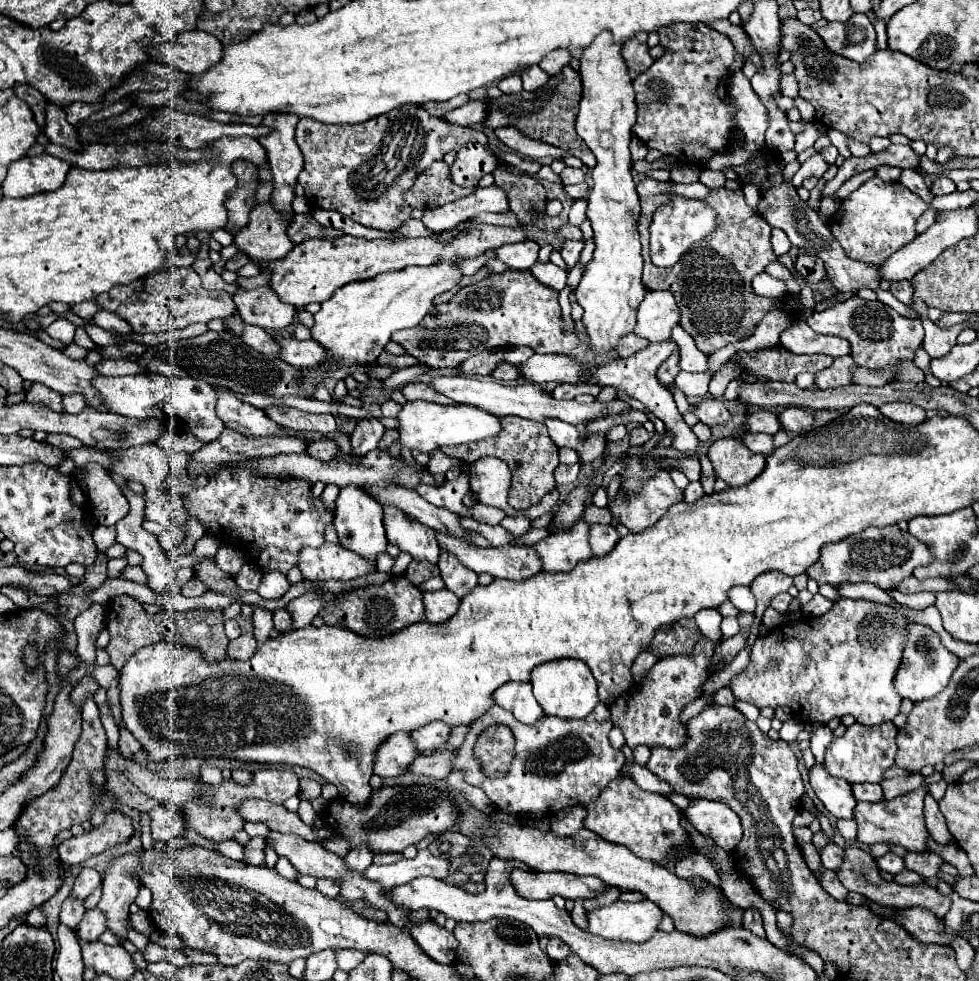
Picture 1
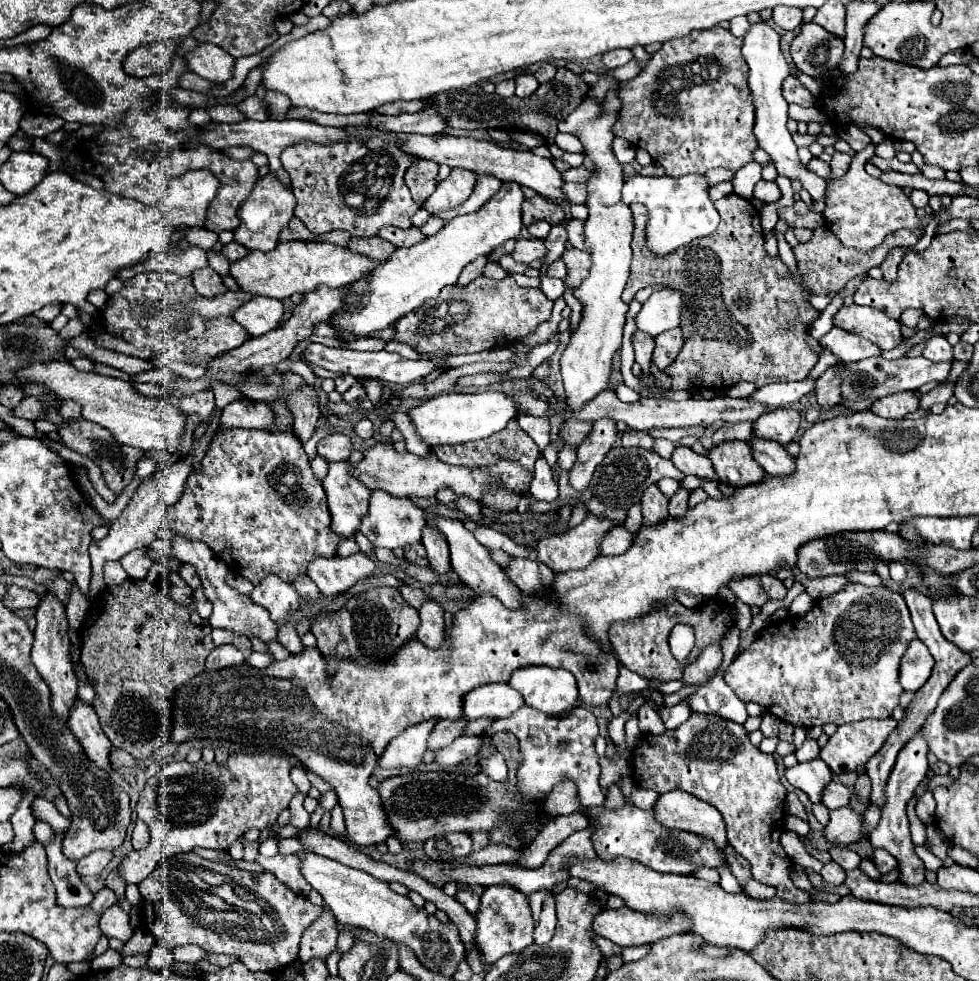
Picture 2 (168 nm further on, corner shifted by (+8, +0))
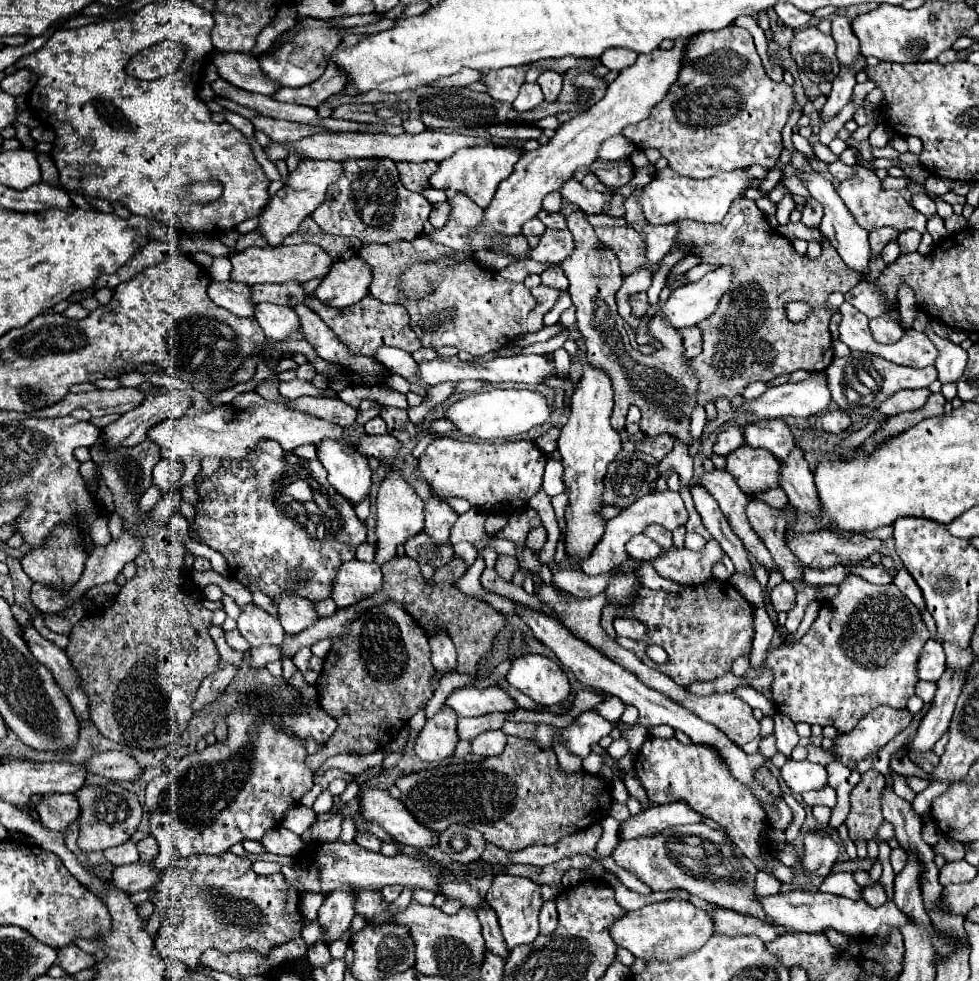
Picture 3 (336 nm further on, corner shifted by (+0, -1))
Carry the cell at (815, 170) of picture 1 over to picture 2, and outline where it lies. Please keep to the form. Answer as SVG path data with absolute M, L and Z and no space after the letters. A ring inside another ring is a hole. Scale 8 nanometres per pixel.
M812 158L810 164L808 164L808 170L812 170L814 174L822 176L822 178L828 178L830 176L830 164L828 162L822 162L818 158Z

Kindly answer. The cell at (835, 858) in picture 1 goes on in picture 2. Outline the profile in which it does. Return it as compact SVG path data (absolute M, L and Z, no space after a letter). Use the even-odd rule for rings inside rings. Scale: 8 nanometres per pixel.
M828 862L828 864L824 864L824 868L822 868L820 874L822 874L824 882L828 882L828 884L842 884L842 882L846 880L844 870L842 870L836 862Z

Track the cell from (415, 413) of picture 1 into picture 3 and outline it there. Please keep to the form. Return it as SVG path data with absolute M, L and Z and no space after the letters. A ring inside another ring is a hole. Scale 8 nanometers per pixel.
M492 389L486 393L472 393L446 409L446 419L454 423L454 427L468 437L480 441L496 441L514 437L530 431L536 425L546 423L550 417L550 407L540 393L522 391L522 389Z

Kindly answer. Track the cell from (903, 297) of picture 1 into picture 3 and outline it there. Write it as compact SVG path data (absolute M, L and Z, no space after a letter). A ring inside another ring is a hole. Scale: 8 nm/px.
M902 231L900 237L898 237L898 245L900 245L900 255L906 255L906 253L914 253L918 251L918 245L920 245L920 239L922 235L918 231Z

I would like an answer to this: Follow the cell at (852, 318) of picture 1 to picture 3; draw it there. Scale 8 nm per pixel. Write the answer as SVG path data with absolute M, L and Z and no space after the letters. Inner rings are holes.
M888 315L870 319L870 331L878 343L896 343L904 333L900 323Z

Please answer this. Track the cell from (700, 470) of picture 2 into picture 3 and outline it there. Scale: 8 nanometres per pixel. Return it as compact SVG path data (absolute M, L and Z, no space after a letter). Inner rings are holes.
M714 469L714 471L706 471L700 479L700 485L704 489L708 489L708 493L712 497L716 497L722 513L726 515L730 527L734 529L734 533L742 539L744 547L760 561L764 563L768 569L776 571L778 567L774 565L766 545L760 541L760 537L754 533L752 525L748 523L748 517L746 517L746 503L750 501L748 495L744 495L740 491L740 487L736 485L736 481L732 479L732 475L728 471L722 471L722 469Z

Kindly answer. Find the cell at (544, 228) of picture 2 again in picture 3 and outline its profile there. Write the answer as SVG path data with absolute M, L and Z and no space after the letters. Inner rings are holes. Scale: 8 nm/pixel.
M536 217L530 219L530 221L526 221L524 227L522 227L522 235L542 235L544 231L546 231L546 227Z

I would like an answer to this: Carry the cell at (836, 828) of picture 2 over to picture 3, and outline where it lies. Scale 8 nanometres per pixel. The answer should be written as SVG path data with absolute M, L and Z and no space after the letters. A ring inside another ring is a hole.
M810 831L804 837L802 865L810 873L818 877L826 877L830 873L832 863L838 859L838 853L840 853L838 839L834 839L830 833L820 837L816 831Z

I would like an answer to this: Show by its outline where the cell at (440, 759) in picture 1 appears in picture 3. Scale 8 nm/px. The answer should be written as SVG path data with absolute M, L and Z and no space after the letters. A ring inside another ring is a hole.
M486 731L472 741L472 753L478 757L492 757L500 755L504 751L504 745L506 745L506 735L502 731Z

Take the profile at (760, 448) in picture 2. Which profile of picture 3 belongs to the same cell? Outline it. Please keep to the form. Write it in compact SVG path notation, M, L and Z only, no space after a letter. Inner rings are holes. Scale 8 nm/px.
M794 447L782 461L778 483L786 491L792 507L798 507L800 511L808 511L814 515L820 511L820 501L816 497L814 487L814 475L808 461L804 459L802 449Z

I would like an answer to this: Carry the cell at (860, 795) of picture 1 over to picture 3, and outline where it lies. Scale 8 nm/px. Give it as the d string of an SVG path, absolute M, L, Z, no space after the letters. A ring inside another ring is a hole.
M826 785L826 787L822 787L822 789L816 789L816 791L808 791L806 795L802 795L804 797L804 803L808 803L808 805L826 805L826 807L836 807L836 791L830 787L830 785Z

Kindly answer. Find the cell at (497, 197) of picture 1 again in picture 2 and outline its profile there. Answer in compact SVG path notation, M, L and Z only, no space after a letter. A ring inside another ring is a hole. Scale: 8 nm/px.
M476 174L474 190L472 190L470 198L464 202L464 206L460 206L460 210L446 210L446 212L438 214L438 218L448 222L448 220L452 220L452 216L470 214L470 212L480 210L500 190L500 186L502 186L502 180L498 180L496 176L492 176L492 174Z

